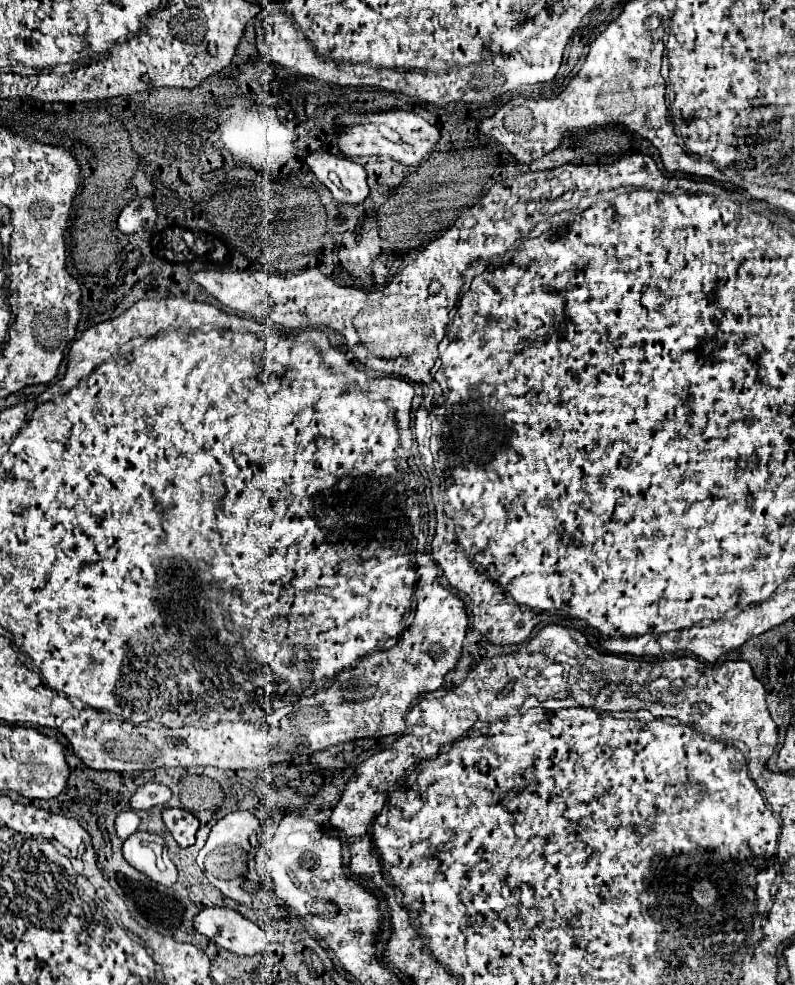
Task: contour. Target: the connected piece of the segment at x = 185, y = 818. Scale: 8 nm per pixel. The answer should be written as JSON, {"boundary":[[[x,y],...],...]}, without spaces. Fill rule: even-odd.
{"boundary":[[[166,808],[166,810],[162,810],[162,820],[164,820],[168,832],[172,834],[172,838],[182,848],[188,848],[194,844],[198,820],[190,812],[180,810],[180,808]]]}

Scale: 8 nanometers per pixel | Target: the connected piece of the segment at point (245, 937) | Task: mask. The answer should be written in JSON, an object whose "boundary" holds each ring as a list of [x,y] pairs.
{"boundary":[[[226,906],[204,908],[198,912],[194,916],[194,928],[208,940],[214,940],[220,948],[240,956],[260,954],[268,946],[266,932],[260,926]]]}

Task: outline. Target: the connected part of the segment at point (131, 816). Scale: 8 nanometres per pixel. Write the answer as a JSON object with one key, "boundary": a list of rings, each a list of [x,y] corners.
{"boundary":[[[126,810],[126,812],[120,812],[118,818],[116,818],[116,834],[126,840],[130,834],[134,834],[140,826],[140,818],[134,810]]]}

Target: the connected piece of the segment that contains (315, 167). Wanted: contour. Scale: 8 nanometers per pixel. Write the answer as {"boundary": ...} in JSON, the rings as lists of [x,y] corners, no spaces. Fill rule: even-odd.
{"boundary":[[[316,150],[308,154],[306,164],[338,202],[360,204],[366,200],[368,196],[366,170],[360,164],[344,156],[334,156],[326,150]]]}

